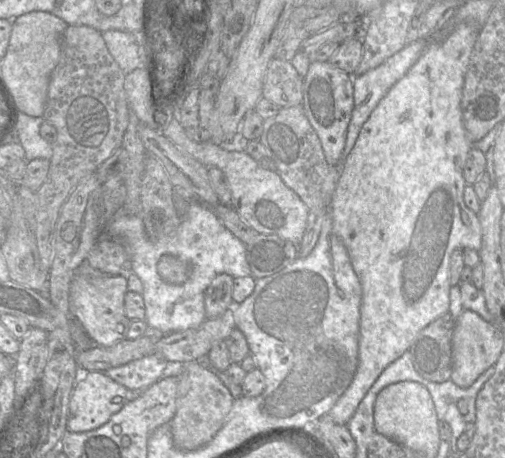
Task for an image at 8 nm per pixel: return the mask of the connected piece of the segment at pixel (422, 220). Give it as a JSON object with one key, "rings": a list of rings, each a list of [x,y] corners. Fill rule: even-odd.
{"rings":[[[464,22],[457,24],[442,39],[430,40],[417,62],[408,70],[403,78],[389,89],[372,111],[368,120],[363,124],[357,141],[346,157],[343,167],[340,169],[340,176],[329,206],[329,213],[332,217],[334,232],[344,244],[353,269],[359,278],[362,288],[362,299],[360,305],[357,370],[349,387],[328,413],[337,424],[347,425],[358,405],[384,369],[402,354],[409,351],[418,334],[428,324],[449,313],[451,289],[449,264],[452,253],[457,249],[469,248],[477,252],[481,249],[482,230],[478,215],[465,205],[463,198],[466,187],[463,170],[468,153],[474,144],[468,138],[464,128],[460,106],[465,74],[479,32],[480,29],[475,25]]]}

